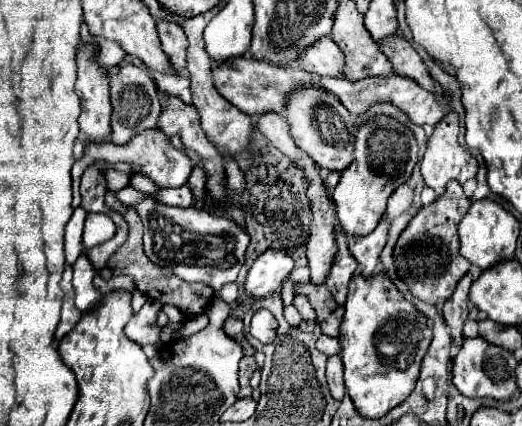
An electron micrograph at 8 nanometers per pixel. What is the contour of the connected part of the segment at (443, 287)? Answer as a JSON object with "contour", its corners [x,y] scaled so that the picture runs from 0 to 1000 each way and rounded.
{"contour":[[[870,423],[858,427],[854,451],[835,465],[828,479],[808,484],[789,521],[774,535],[755,582],[755,610],[762,648],[785,671],[789,690],[812,709],[835,714],[866,695],[881,648],[897,638],[900,620],[881,601],[877,582],[877,521],[900,488],[900,465],[889,455],[885,437]]]}

